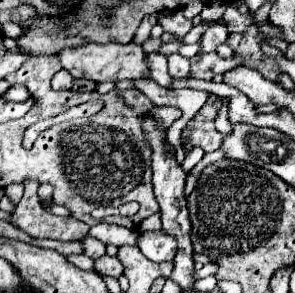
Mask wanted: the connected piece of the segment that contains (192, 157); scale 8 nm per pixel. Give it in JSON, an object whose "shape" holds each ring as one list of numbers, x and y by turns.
{"shape":[[192,148,186,156,184,156,184,162,182,162,182,168,186,170,186,172,190,172,200,160,202,160,202,156,204,156,204,150,202,148]]}

